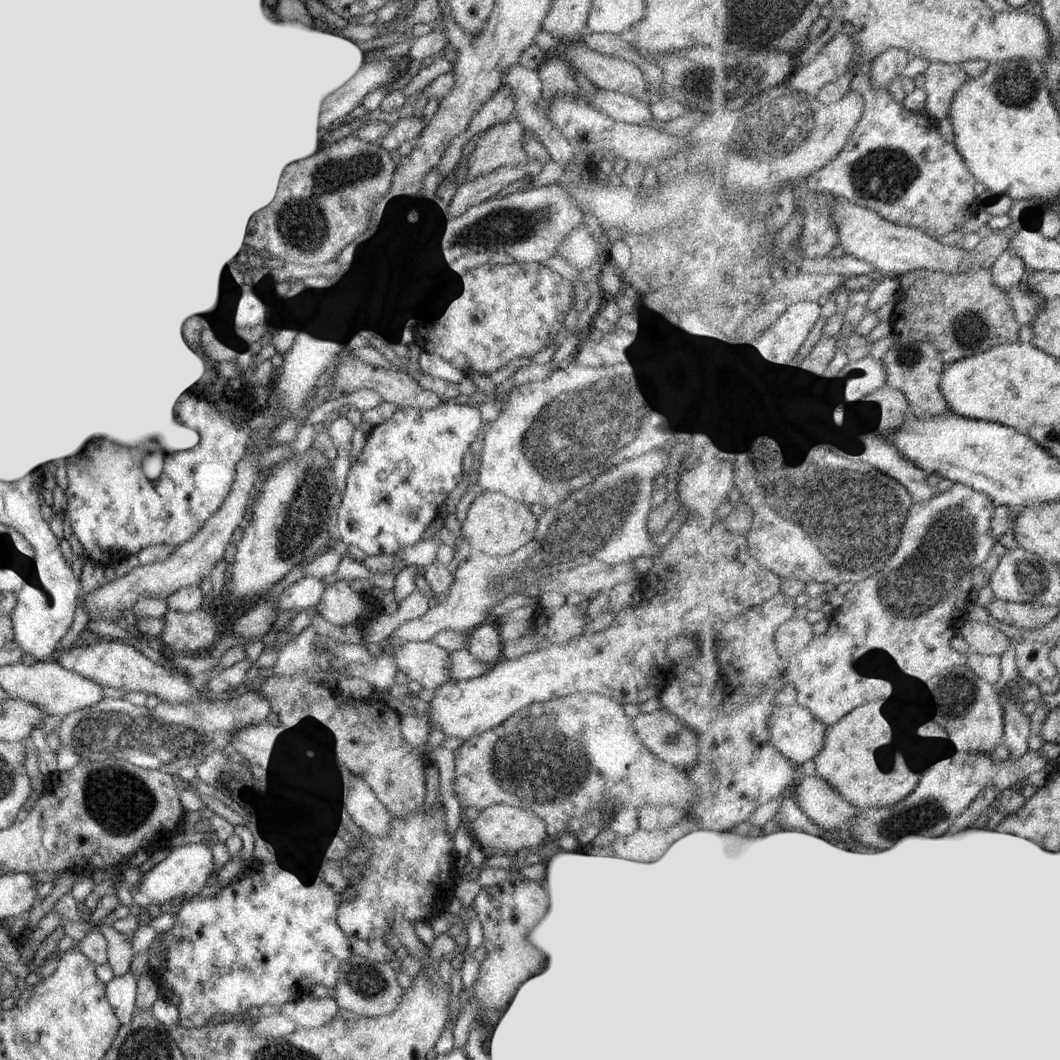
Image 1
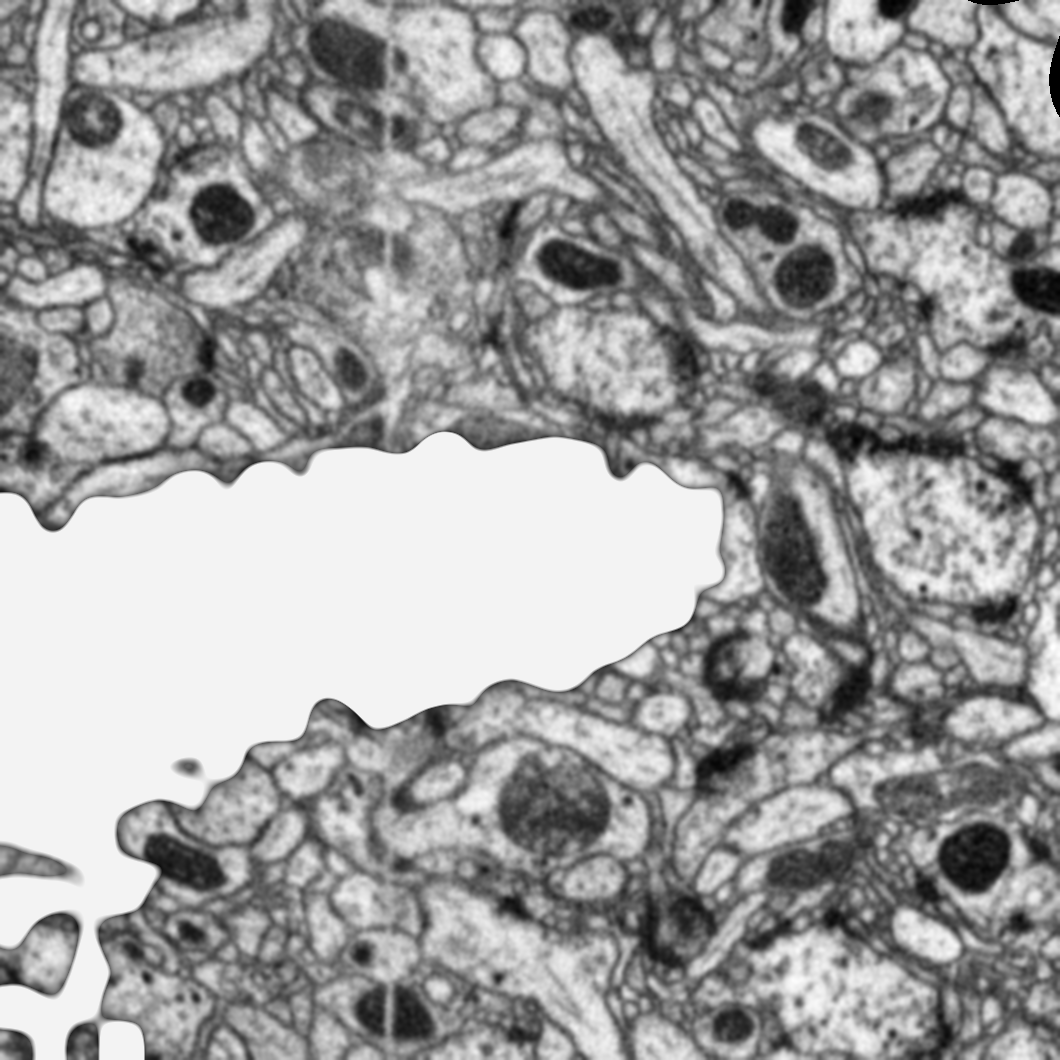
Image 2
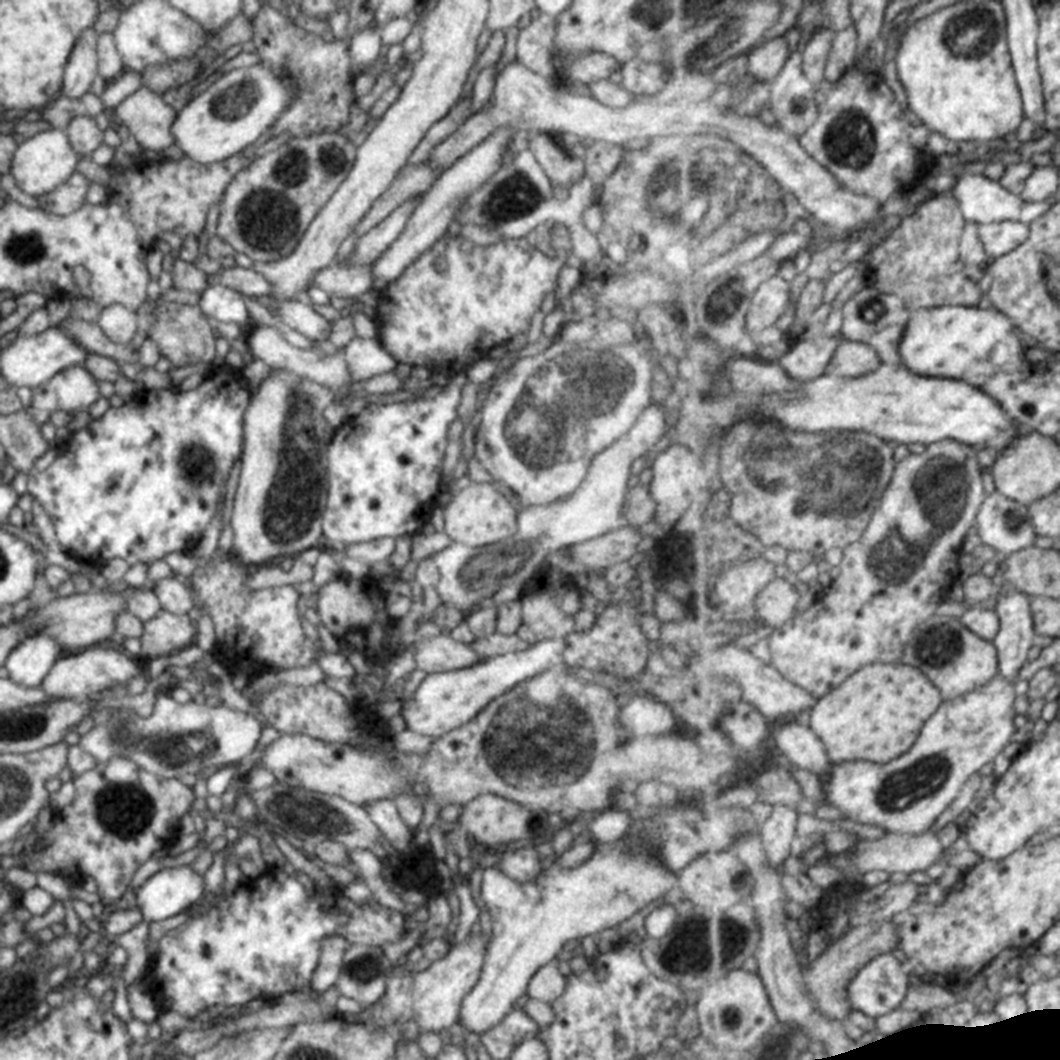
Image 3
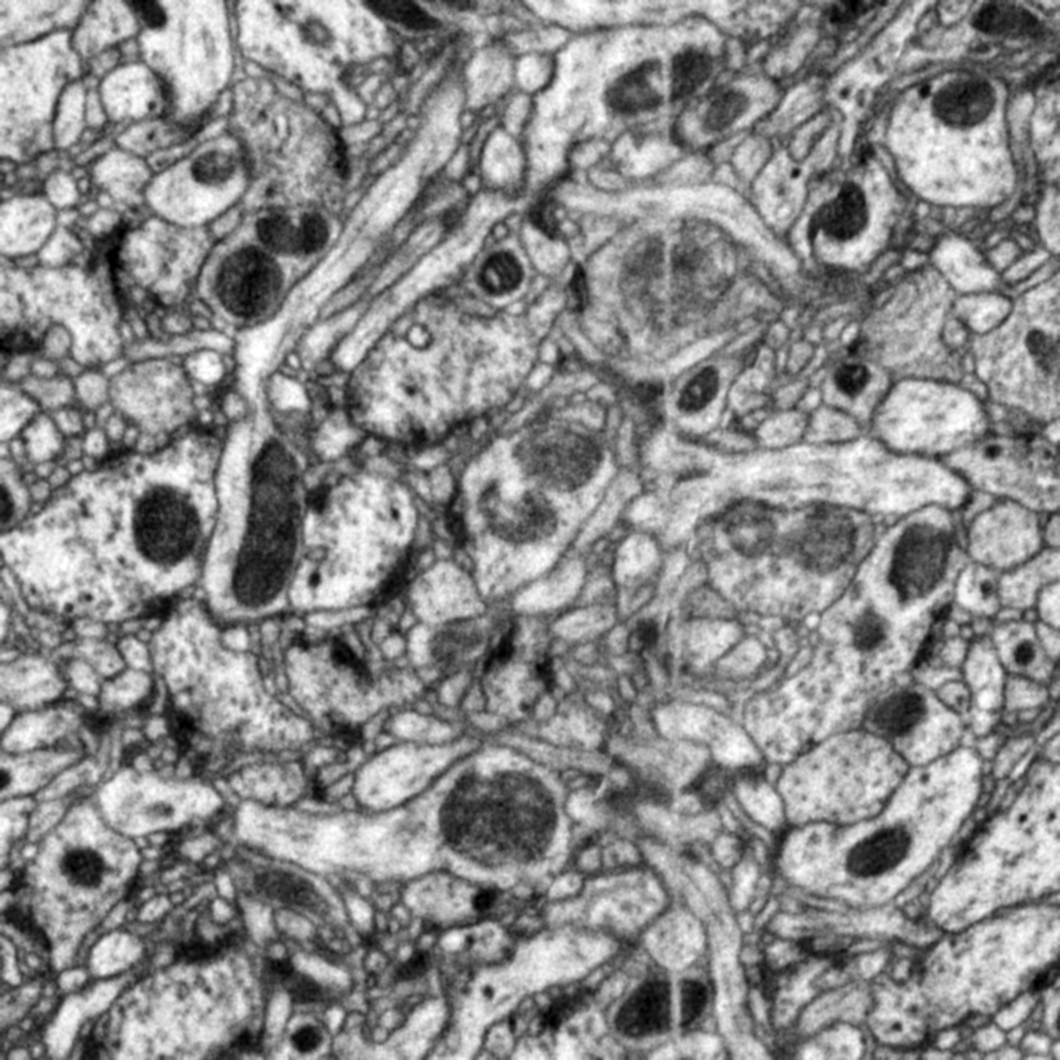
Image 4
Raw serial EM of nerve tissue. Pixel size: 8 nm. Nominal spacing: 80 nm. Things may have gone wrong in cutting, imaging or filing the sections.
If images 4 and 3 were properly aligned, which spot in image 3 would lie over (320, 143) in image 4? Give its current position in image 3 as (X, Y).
(333, 75)

